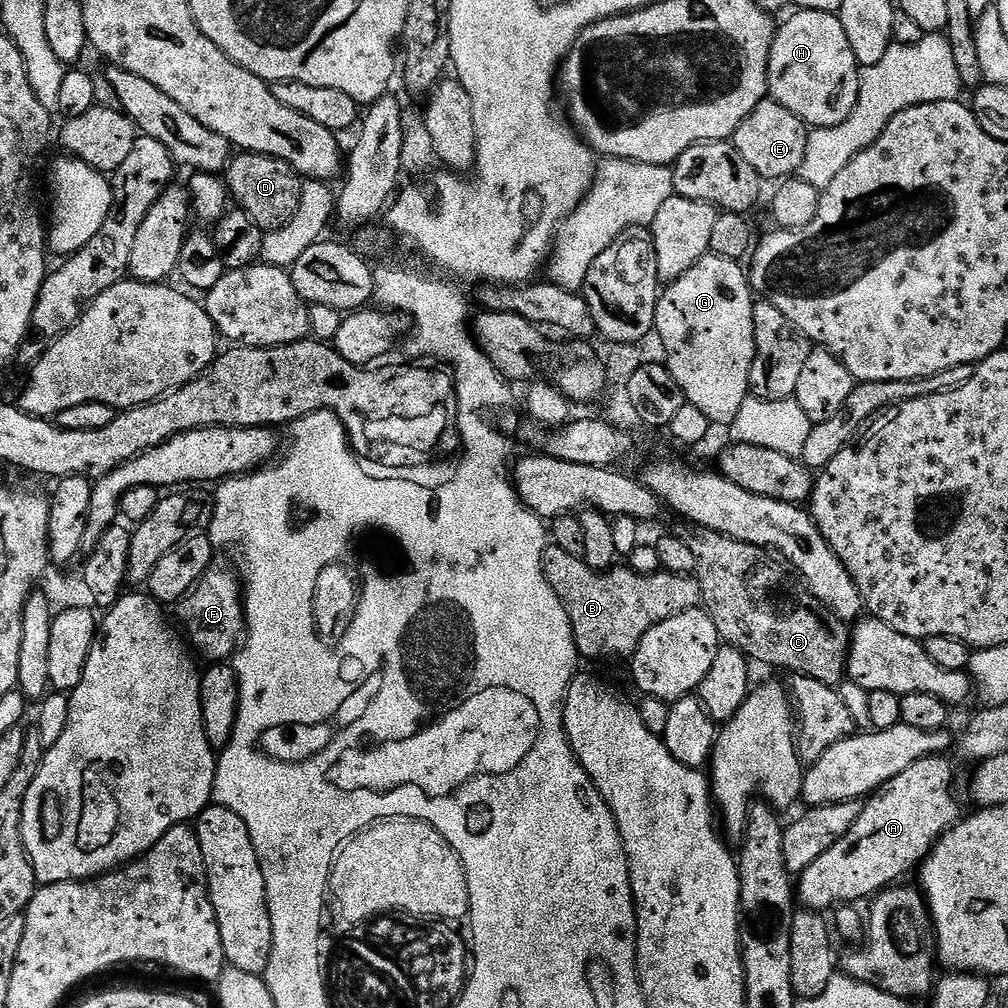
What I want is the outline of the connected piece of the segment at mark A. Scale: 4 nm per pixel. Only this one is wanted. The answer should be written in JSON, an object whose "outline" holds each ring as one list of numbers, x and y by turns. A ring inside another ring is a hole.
{"outline":[[940,754,922,758,906,770,902,770,898,778,886,782,883,788,867,797,858,822,850,826,850,834,834,842,834,846,830,846,830,850,826,850,826,854,822,854,818,862,814,862,814,866,806,866,806,870,799,873,798,900,799,903,800,900,804,903,801,905,805,909,823,913,824,908,832,910,837,906,852,906,860,902,856,900,866,899,867,901,883,892,885,888,895,885,899,881,896,879,906,875,912,867,913,871,923,864,929,852,932,851,932,847,940,841,940,837,962,816,960,804,956,801,955,794,952,793,953,761,944,759,948,758]]}

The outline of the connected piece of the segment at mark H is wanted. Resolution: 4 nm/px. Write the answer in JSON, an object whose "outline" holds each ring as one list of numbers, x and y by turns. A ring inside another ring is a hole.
{"outline":[[814,10,793,13,776,29,770,50,768,96,812,128,838,126,850,118,860,89,861,67,850,50,850,38,846,38,839,16,814,14]]}

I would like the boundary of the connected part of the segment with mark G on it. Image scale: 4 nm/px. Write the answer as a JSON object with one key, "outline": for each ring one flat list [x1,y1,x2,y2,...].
{"outline":[[703,256,699,262,682,278,671,281,661,291,660,301,656,307,655,335,660,335,664,343,664,352,668,355,666,367,678,382,684,392,687,403,698,406,706,418,714,426,730,426,734,418,738,418,738,410,742,410,742,402,750,395,748,383,750,370,756,353,754,342,754,293,747,271,740,269,741,265,730,258]]}

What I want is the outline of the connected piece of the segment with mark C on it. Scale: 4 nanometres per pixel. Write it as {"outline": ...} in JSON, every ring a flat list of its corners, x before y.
{"outline":[[702,527,692,531,694,532,687,533,686,539,690,550,694,550,694,575,700,581,704,595,703,607,714,626,718,626,721,641,743,652,749,661,756,663,757,660,772,668,789,668,789,673,818,678,818,682,823,684,839,685,848,670,849,625,829,615,824,605,805,589,795,571,788,570,784,576,785,561,773,558,765,549]]}

